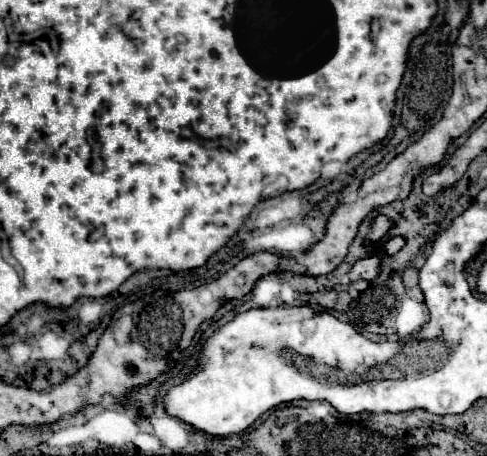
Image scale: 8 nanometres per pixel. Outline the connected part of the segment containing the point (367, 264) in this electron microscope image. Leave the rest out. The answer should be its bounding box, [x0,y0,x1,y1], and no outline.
[351,255,381,281]

